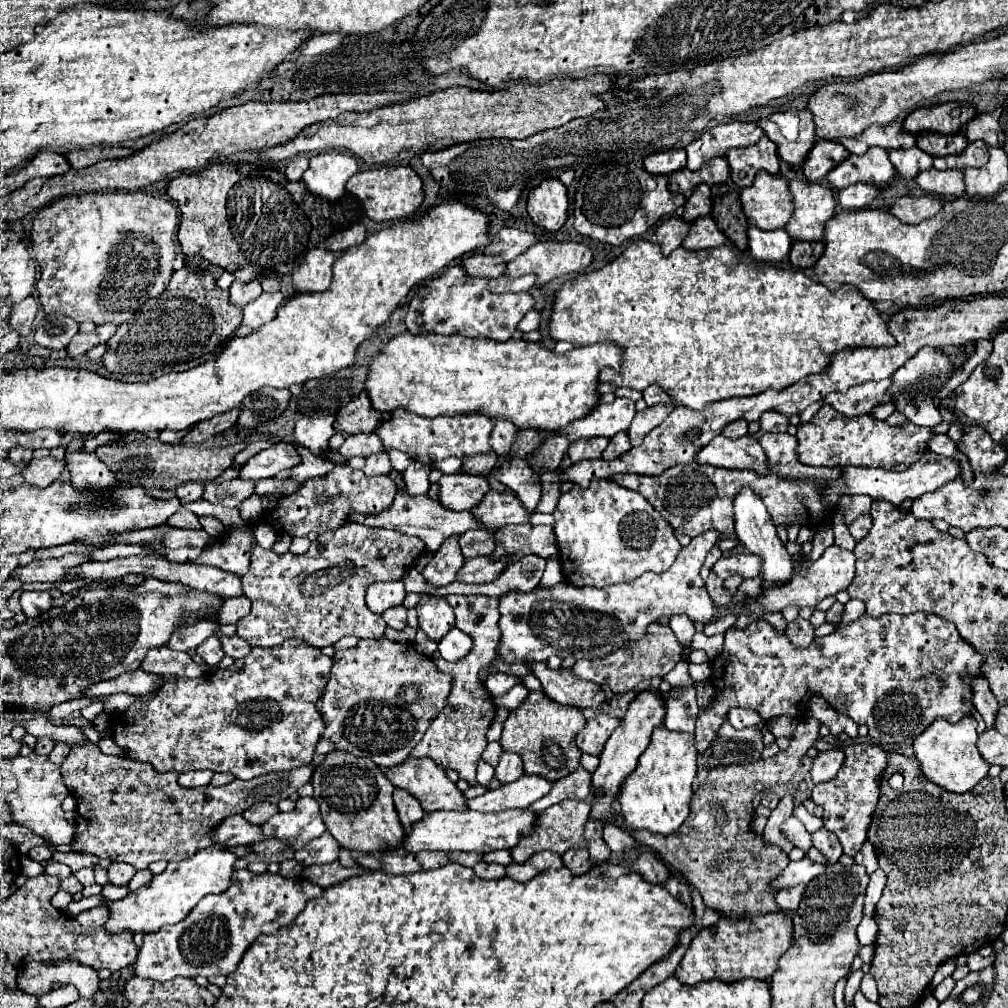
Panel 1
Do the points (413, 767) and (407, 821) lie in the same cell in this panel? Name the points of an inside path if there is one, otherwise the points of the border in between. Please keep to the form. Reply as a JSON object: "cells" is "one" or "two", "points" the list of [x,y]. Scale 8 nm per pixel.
{"cells":"two","points":[[395,787],[407,790],[414,798],[416,798],[418,802],[420,802],[422,808],[425,810],[425,813]]}

